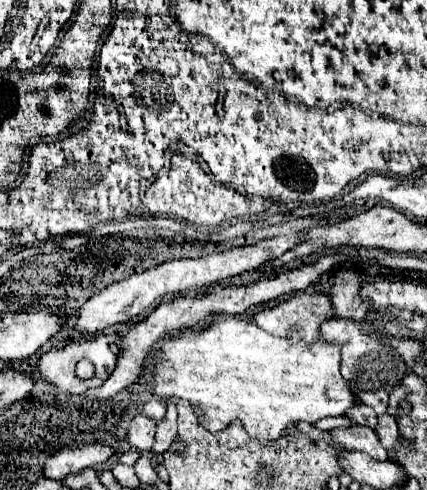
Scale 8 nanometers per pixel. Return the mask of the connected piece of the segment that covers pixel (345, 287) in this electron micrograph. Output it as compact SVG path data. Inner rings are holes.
M338 270L332 286L332 306L336 316L362 322L370 310L370 300L360 296L362 276L356 270Z

